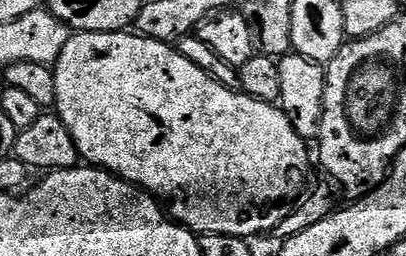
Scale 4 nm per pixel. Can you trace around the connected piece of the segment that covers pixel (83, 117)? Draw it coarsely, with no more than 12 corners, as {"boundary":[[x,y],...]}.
{"boundary":[[75,32],[80,157],[196,234],[278,229],[308,141],[178,47]]}

